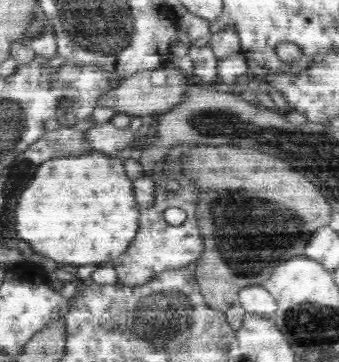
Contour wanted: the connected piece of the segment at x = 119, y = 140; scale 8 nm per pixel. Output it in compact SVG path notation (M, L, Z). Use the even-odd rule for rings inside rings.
M108 121L89 129L85 133L85 140L93 151L111 156L125 149L126 145L132 145L135 134L136 132L128 127L119 129Z

